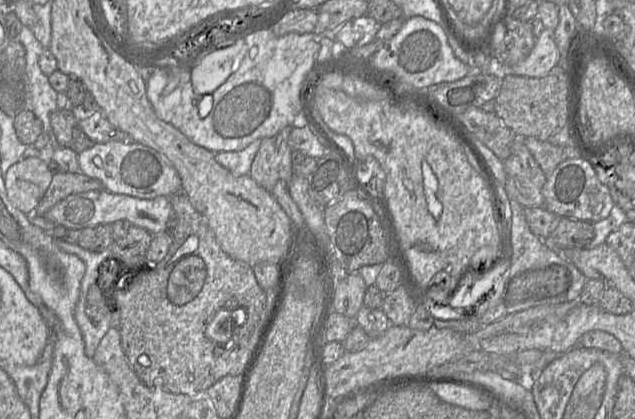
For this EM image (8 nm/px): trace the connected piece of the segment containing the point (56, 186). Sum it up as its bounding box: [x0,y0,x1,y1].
[35,172,105,214]

